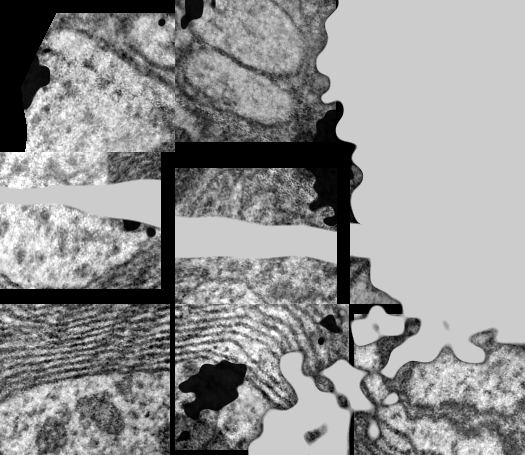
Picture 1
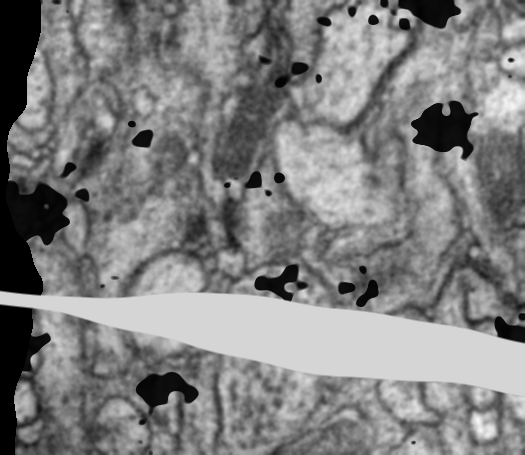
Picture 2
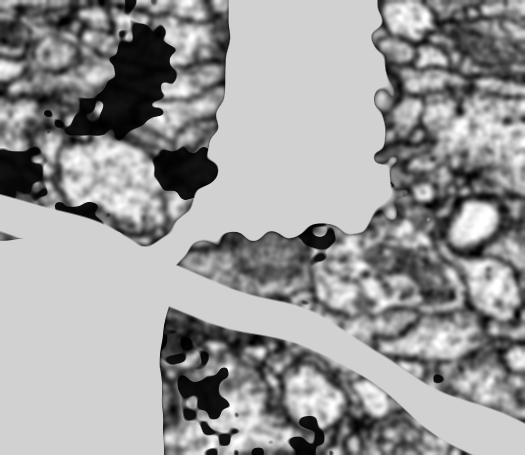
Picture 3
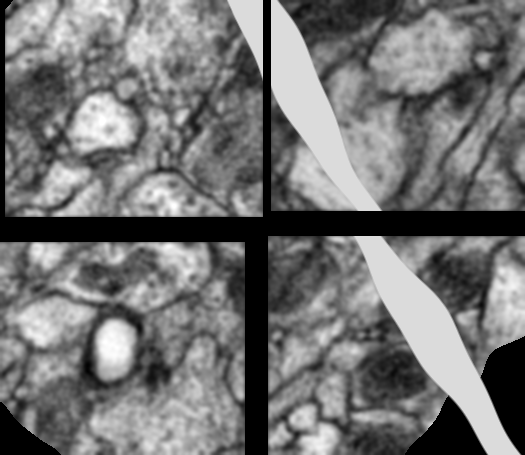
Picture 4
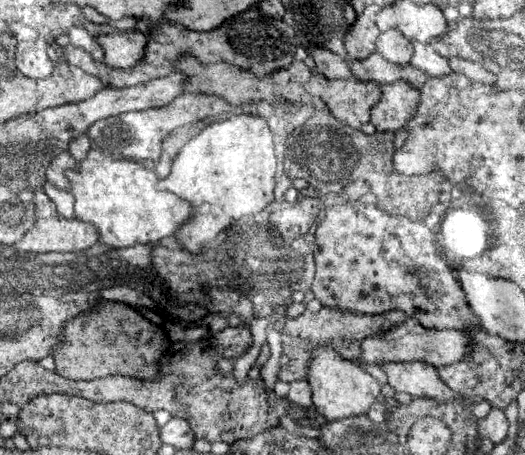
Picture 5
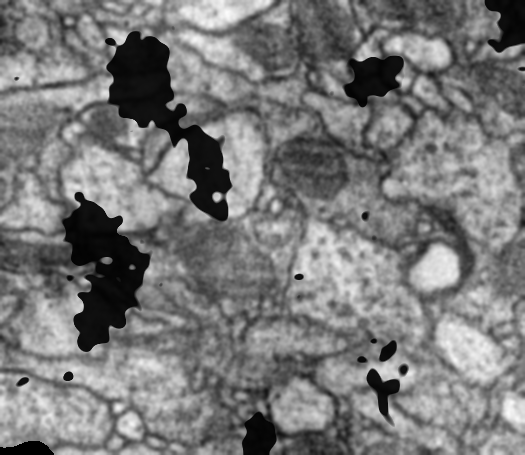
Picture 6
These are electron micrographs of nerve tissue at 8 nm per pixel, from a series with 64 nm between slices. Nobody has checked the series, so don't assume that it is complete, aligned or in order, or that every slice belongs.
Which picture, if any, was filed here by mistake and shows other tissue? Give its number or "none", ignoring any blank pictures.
1

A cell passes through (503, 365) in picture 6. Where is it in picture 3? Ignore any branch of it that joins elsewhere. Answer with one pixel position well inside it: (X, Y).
(494, 291)

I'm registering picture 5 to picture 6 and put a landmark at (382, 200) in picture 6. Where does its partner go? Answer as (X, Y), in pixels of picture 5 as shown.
(397, 175)

